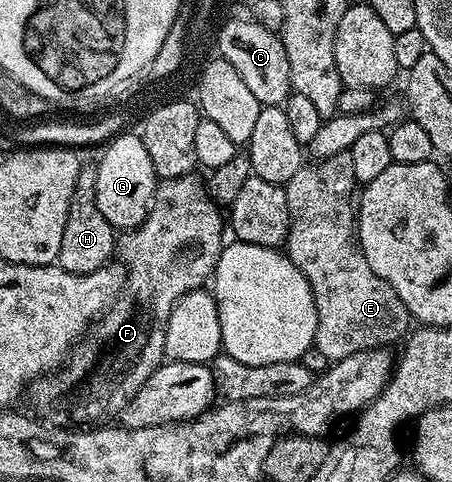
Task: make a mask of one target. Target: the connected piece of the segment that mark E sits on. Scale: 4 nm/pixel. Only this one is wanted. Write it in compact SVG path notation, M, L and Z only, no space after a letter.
M339 152L326 160L306 163L295 174L295 178L291 178L284 185L284 190L289 207L287 254L291 262L299 266L303 278L307 278L311 294L315 298L315 346L318 350L332 362L347 358L351 354L359 354L363 350L393 346L397 339L400 341L410 331L411 317L399 294L395 294L389 283L379 278L375 270L371 270L361 249L361 241L357 238L358 201L355 199L359 185L348 152Z

